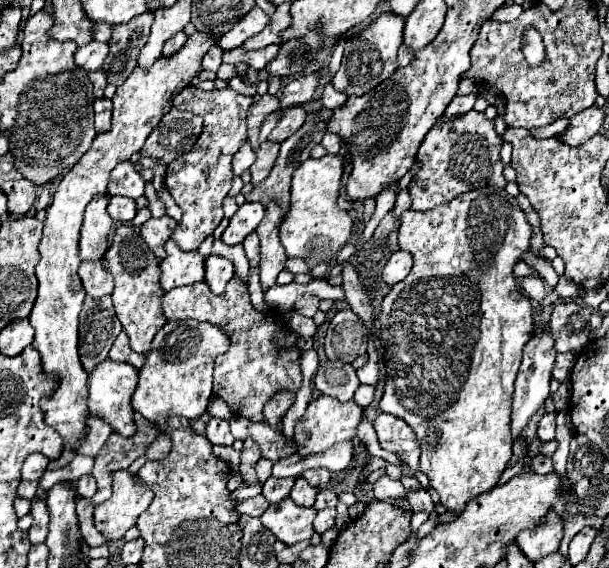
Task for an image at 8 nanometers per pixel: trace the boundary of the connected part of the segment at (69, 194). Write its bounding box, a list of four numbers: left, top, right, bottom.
[29,32,215,450]

